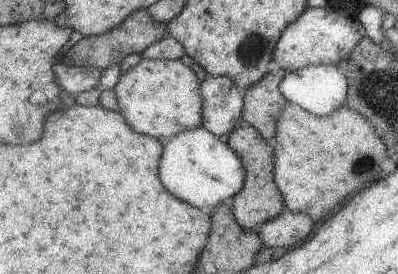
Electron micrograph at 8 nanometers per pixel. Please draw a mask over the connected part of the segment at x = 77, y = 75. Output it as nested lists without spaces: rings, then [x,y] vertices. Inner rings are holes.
[[[64,62],[63,64],[53,64],[51,67],[57,85],[73,96],[94,88],[103,73],[103,71],[94,67],[79,67],[64,64]]]

